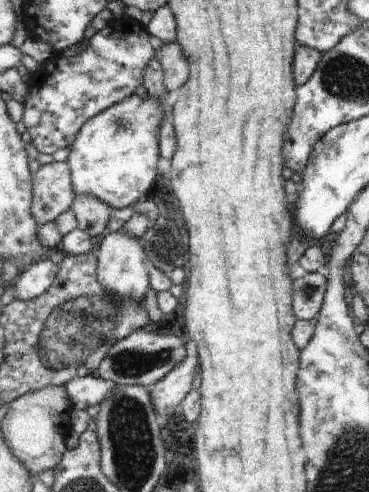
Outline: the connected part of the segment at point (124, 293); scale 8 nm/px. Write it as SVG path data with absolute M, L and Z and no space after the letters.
M128 231L107 233L101 236L93 248L93 253L97 256L97 279L108 293L114 293L119 297L130 297L137 301L144 300L146 292L151 288L149 283L149 266L144 249L140 246L142 238L131 235Z

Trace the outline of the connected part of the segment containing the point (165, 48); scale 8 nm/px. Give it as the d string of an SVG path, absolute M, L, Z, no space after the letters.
M176 40L163 43L158 50L155 50L155 57L160 61L163 70L164 86L174 96L190 74L182 48Z

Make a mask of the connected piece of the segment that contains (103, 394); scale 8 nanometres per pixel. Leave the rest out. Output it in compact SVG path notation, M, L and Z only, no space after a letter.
M86 375L85 377L73 378L64 386L65 393L68 393L73 402L73 408L86 410L88 406L105 401L118 385L102 377Z

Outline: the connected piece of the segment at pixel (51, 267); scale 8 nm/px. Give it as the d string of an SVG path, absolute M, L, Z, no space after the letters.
M38 259L22 270L16 279L10 283L16 284L14 299L33 299L46 292L54 282L60 267L51 259Z

